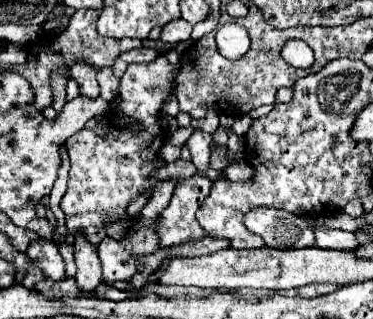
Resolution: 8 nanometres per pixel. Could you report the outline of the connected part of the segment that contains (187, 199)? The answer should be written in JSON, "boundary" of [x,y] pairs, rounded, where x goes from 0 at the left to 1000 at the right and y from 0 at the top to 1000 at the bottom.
{"boundary":[[[523,542],[475,574],[464,624],[426,674],[426,705],[416,718],[426,737],[426,781],[555,743],[555,724],[534,705],[523,668],[539,649],[539,630],[555,624],[566,574],[571,567],[555,561],[550,542]]]}

